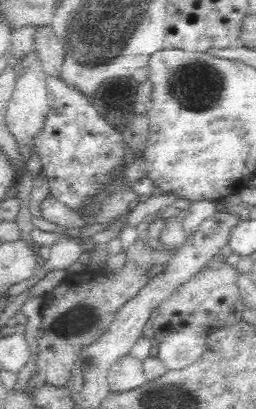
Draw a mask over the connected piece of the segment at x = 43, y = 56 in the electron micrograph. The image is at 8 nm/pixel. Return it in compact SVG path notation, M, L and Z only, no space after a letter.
M51 25L38 27L33 48L43 64L45 73L49 77L61 78L65 61L64 45L56 37Z

